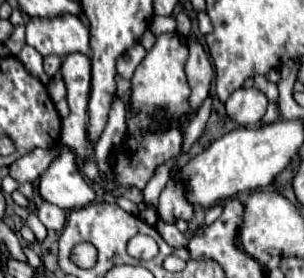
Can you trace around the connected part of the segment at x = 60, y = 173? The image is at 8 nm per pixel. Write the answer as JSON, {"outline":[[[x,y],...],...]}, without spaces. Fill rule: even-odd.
{"outline":[[[65,144],[59,146],[59,156],[49,164],[45,174],[41,174],[39,194],[61,210],[79,210],[95,200],[93,188],[79,174],[75,158]]]}

